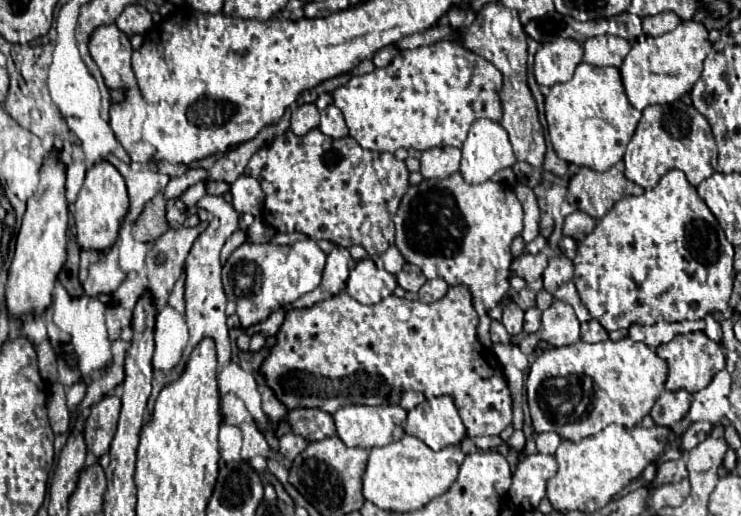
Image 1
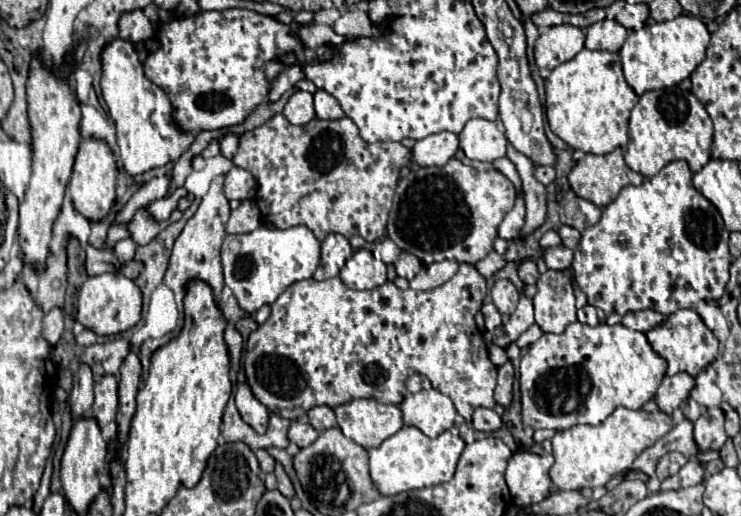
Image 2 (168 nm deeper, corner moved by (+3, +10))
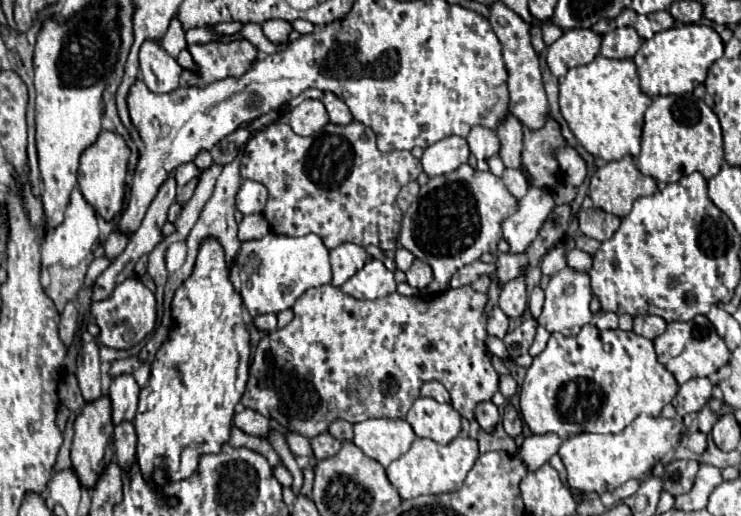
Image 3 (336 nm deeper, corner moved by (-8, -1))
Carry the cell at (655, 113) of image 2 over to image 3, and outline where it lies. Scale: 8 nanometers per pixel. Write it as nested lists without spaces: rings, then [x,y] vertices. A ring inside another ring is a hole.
[[[692,93],[652,99],[652,105],[644,115],[642,151],[638,157],[638,169],[642,175],[662,183],[674,183],[680,177],[698,171],[704,179],[710,179],[720,171],[722,163],[724,151],[720,123],[704,99],[696,99]]]

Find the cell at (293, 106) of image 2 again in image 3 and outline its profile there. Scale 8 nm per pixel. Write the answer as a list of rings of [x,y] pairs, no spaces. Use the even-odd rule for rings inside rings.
[[[306,99],[290,111],[288,123],[294,133],[308,137],[308,135],[316,133],[318,129],[322,129],[324,125],[328,125],[328,113],[326,113],[322,101]]]

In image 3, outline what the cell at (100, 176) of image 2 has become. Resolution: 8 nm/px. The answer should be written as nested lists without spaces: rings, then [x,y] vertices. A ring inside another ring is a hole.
[[[102,131],[94,145],[90,145],[80,157],[78,169],[78,187],[84,199],[94,207],[96,215],[104,221],[112,221],[124,205],[124,187],[126,187],[126,171],[128,171],[128,157],[130,149],[126,147],[124,139],[118,133]]]

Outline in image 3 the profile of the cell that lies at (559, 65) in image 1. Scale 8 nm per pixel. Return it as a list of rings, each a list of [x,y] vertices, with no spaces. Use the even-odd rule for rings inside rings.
[[[570,29],[548,47],[548,67],[554,77],[564,77],[568,69],[594,61],[600,51],[600,35],[592,29]]]

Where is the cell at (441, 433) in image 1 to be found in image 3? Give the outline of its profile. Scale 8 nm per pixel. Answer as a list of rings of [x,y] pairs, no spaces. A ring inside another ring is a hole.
[[[420,397],[406,415],[418,437],[428,437],[440,445],[448,445],[460,435],[460,413],[450,403]]]

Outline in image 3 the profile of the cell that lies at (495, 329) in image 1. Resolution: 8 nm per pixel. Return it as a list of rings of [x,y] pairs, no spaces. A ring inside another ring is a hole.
[[[494,307],[488,313],[488,335],[504,339],[504,335],[508,333],[508,323],[510,323],[510,319],[500,311],[500,307]]]

